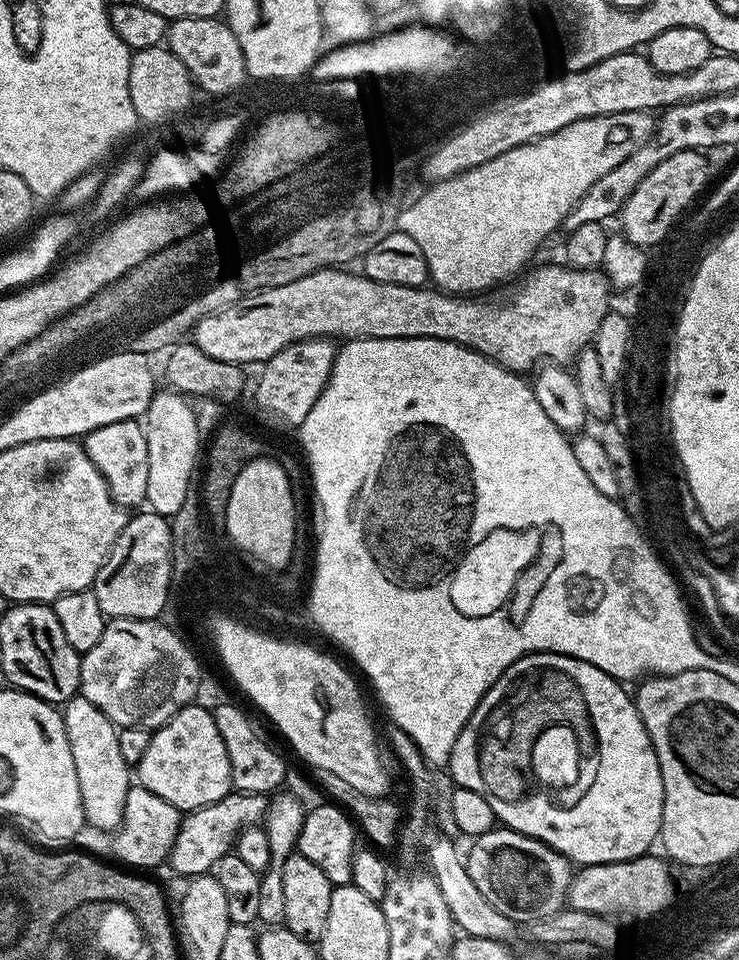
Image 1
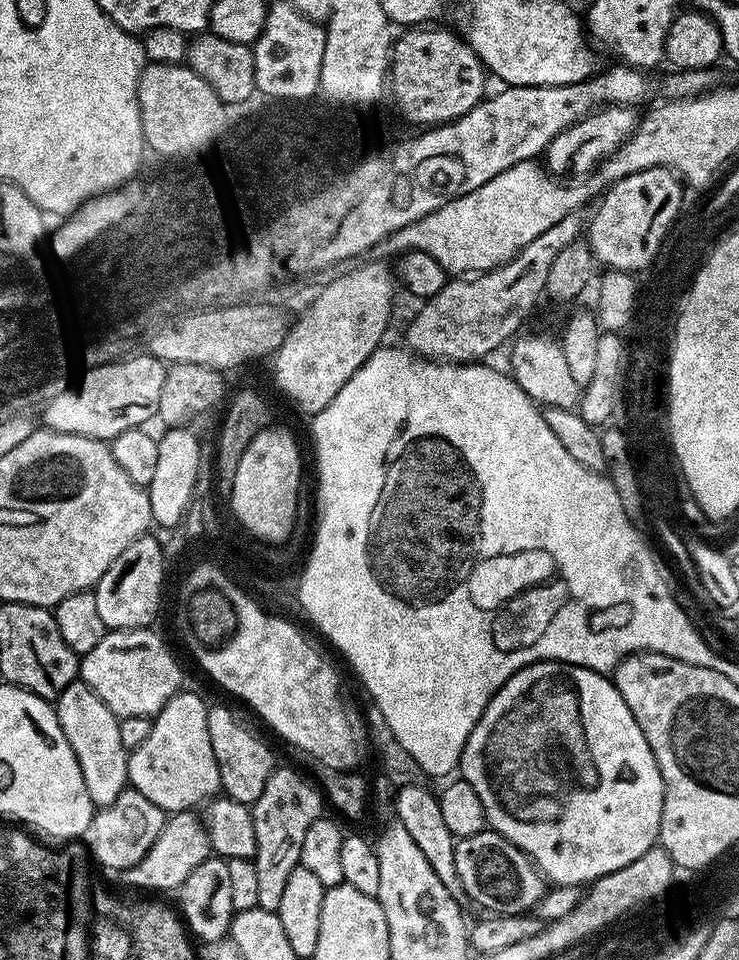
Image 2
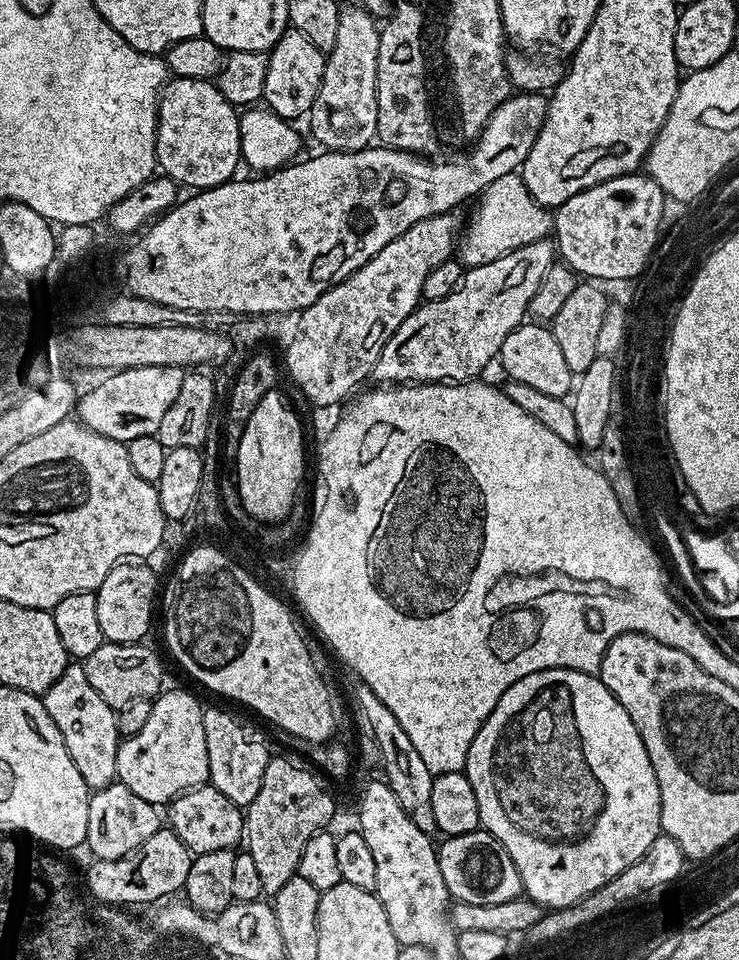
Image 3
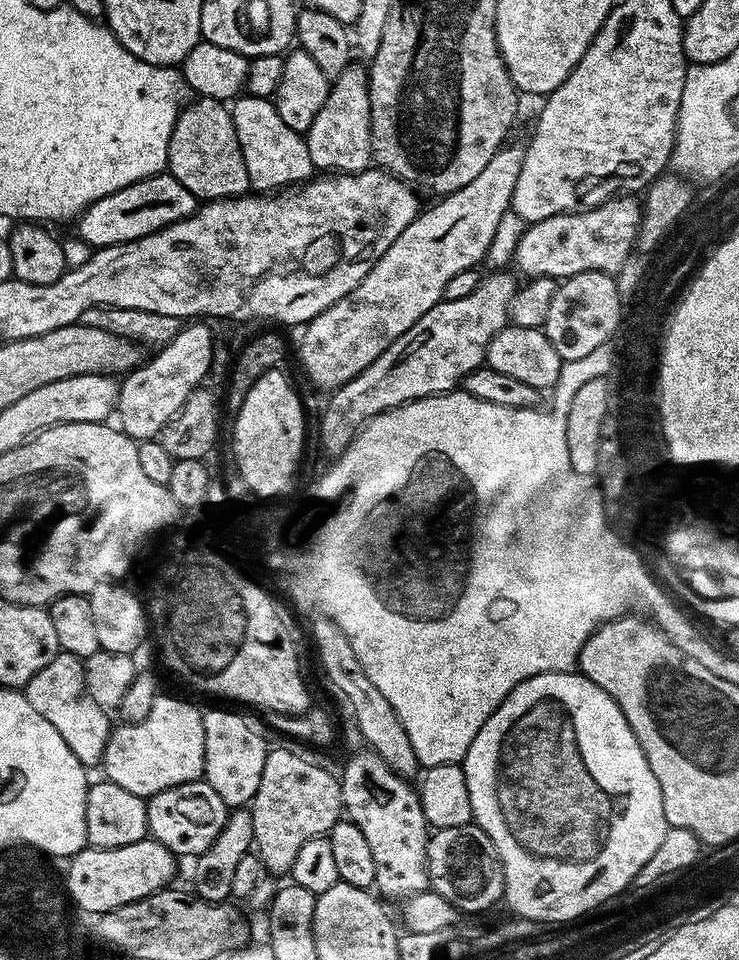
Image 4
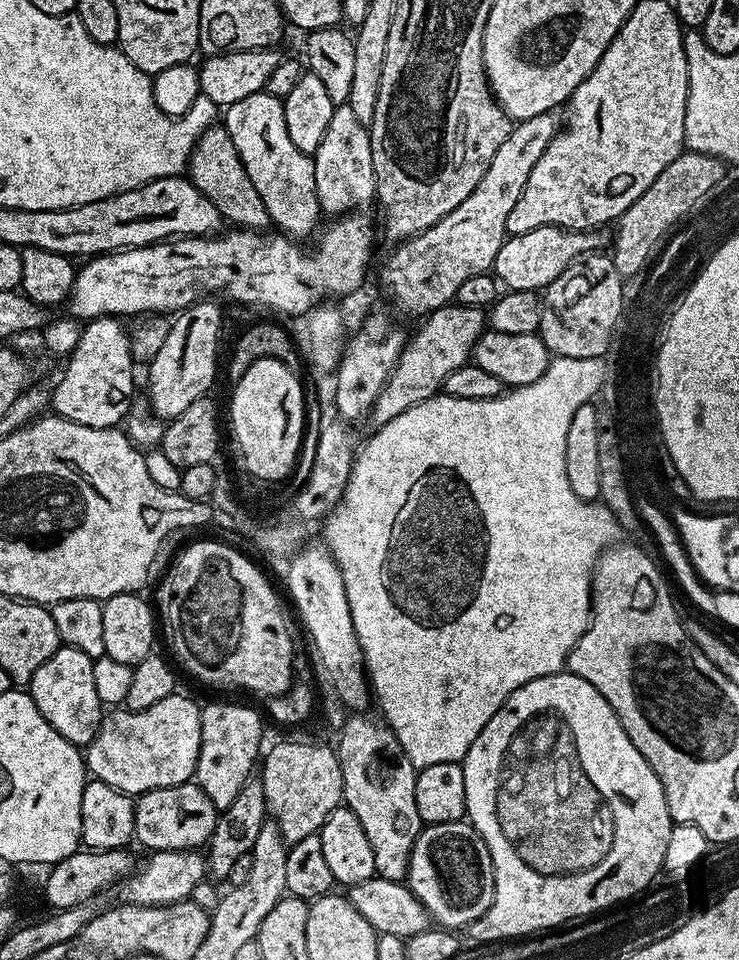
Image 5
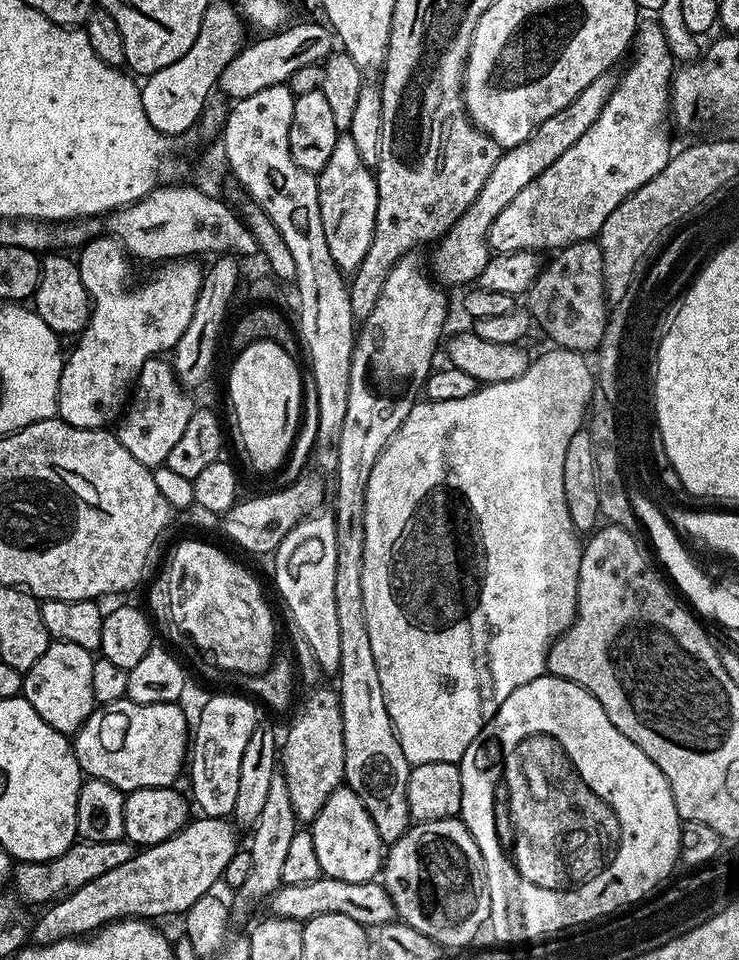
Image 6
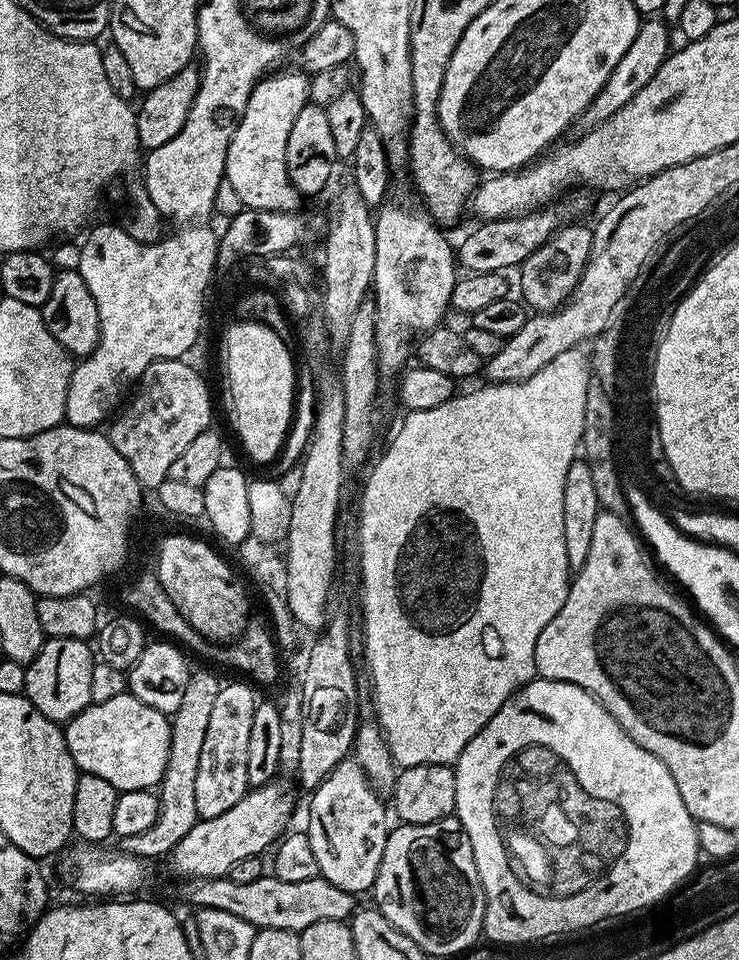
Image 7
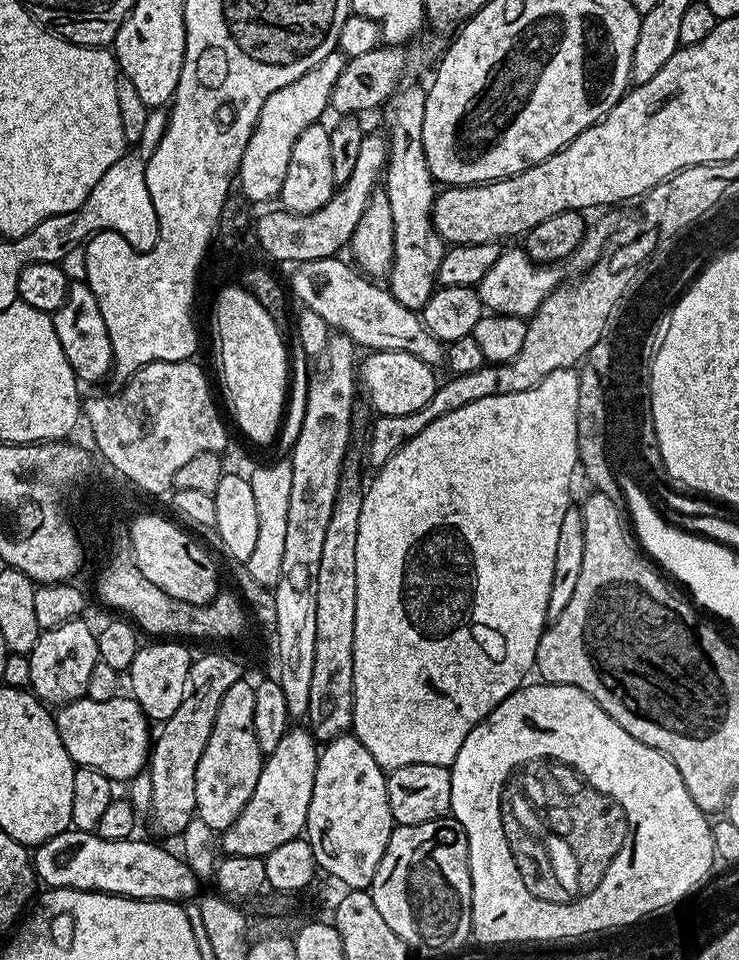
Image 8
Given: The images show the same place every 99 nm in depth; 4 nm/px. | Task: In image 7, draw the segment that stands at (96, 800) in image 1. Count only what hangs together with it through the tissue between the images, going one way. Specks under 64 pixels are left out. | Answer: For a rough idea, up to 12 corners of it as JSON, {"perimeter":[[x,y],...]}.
{"perimeter":[[45,639],[23,695],[42,715],[74,719],[92,703],[89,641]]}

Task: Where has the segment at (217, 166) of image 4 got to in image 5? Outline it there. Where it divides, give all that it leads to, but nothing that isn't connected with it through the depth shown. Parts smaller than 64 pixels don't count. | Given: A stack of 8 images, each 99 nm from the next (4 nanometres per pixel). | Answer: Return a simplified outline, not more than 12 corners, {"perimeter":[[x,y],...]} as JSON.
{"perimeter":[[223,126],[188,157],[192,185],[240,230],[269,227],[262,202]]}

